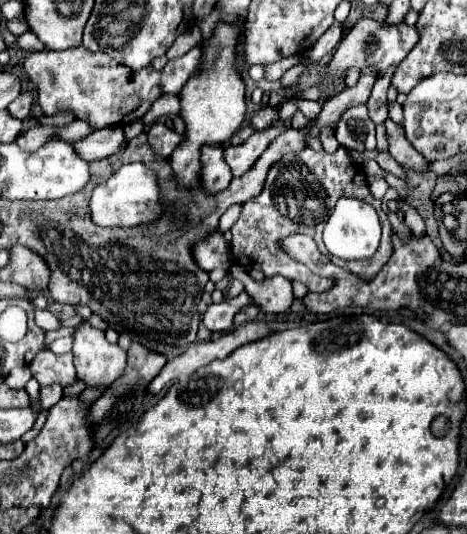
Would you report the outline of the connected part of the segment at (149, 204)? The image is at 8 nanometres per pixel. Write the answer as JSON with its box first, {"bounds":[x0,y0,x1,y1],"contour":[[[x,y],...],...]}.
{"bounds":[90,163,162,227],"contour":[[[142,163],[122,165],[108,181],[100,183],[90,199],[92,221],[100,227],[134,227],[140,223],[148,223],[150,219],[158,219],[162,215],[162,207],[158,205],[160,193],[156,189],[154,171],[146,169]]]}

